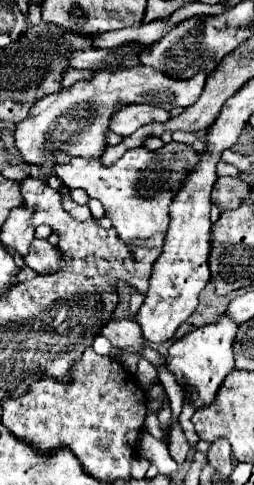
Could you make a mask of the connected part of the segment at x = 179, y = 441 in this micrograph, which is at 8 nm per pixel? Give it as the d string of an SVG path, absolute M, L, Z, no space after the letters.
M174 424L174 426L170 428L170 444L168 444L168 448L170 448L170 456L172 456L178 464L182 464L182 462L186 460L188 450L190 450L190 444L186 442L186 436L184 436L180 424Z

